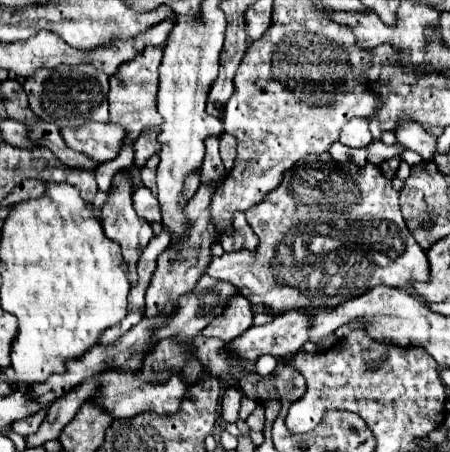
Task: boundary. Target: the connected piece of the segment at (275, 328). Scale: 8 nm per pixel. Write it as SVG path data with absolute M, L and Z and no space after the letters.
M287 310L263 326L251 326L251 330L247 330L247 334L235 338L235 342L227 344L225 350L229 350L229 354L233 354L241 360L249 360L249 362L257 362L257 358L263 354L271 354L275 358L291 358L309 340L309 328L311 328L309 322L311 322L311 318L307 318L305 312Z

